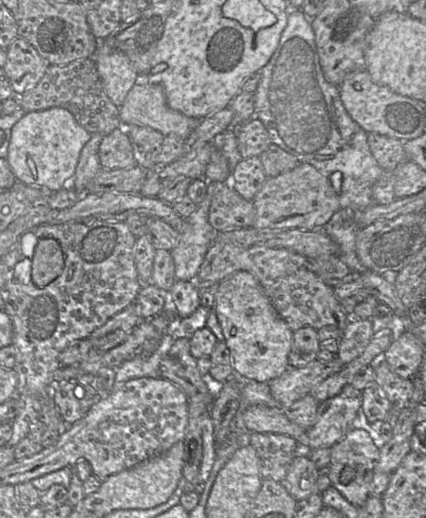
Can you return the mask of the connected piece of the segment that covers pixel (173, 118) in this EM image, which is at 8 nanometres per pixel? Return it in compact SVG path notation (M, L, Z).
M140 79L119 107L121 125L152 128L162 135L176 135L186 140L200 122L171 109L164 88Z

